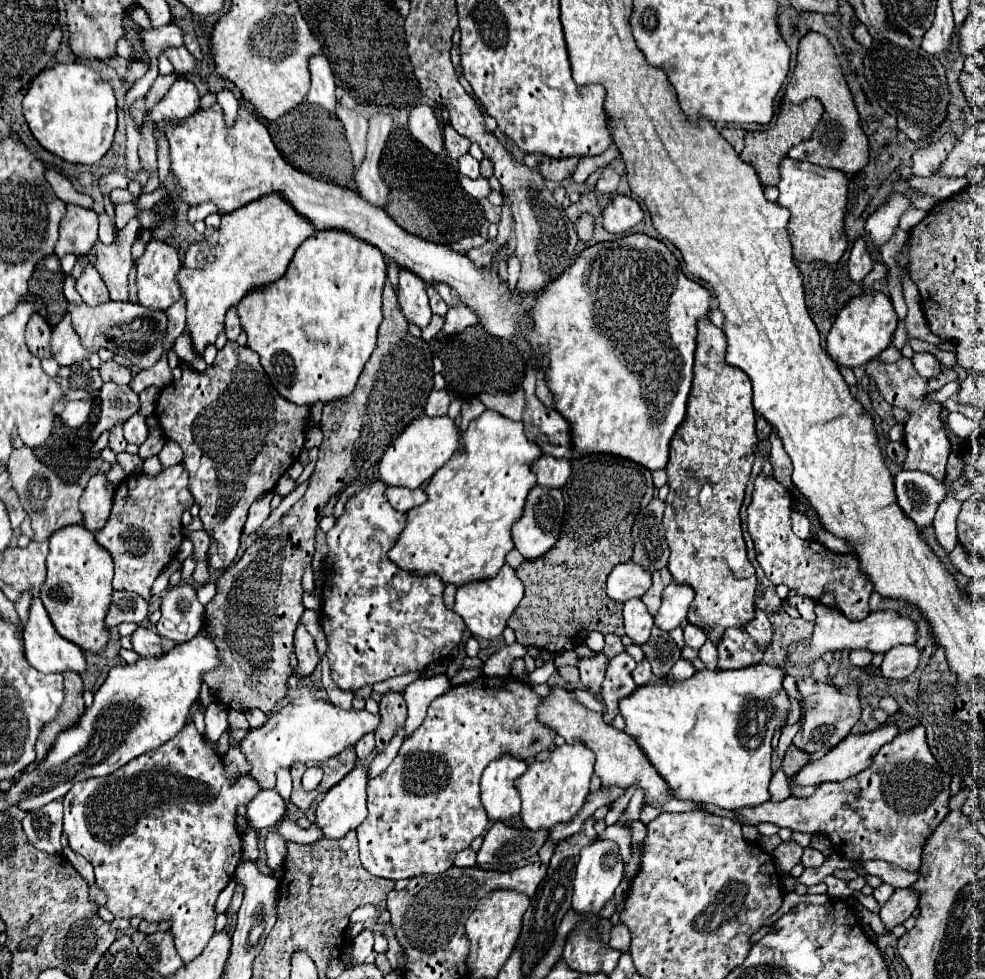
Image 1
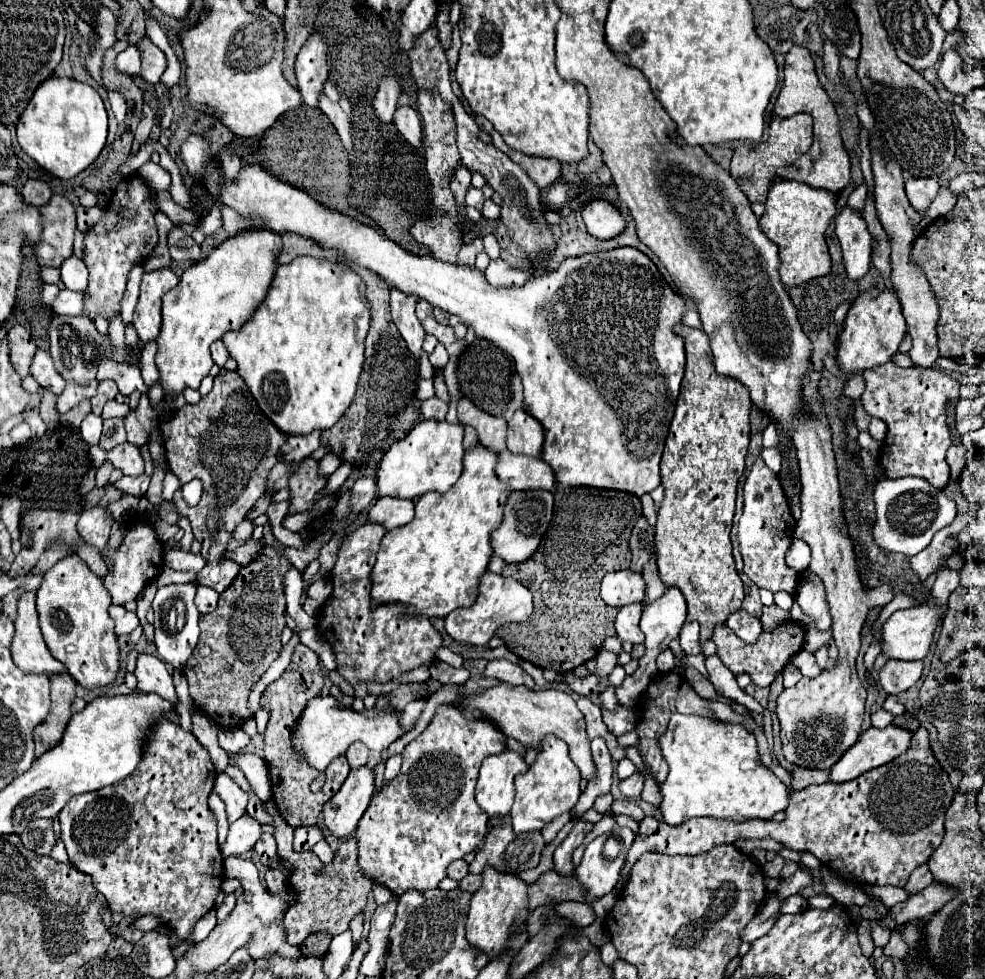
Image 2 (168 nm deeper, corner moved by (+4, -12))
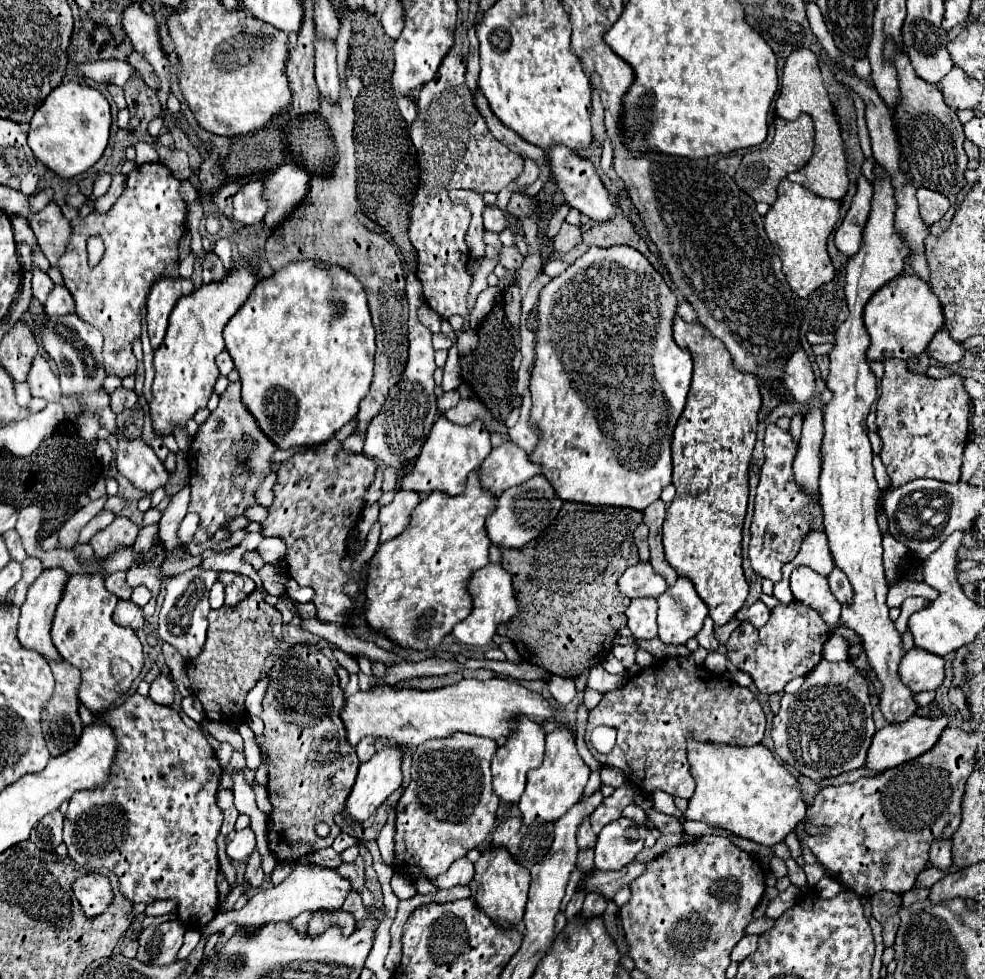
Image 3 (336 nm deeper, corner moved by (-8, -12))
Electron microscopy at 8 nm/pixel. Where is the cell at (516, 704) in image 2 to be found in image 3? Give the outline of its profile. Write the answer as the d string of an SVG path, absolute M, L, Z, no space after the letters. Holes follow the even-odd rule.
M495 677L491 681L463 679L457 685L433 689L433 691L415 691L415 689L397 689L397 687L373 687L369 691L359 691L351 699L347 699L341 719L347 729L347 739L355 747L363 737L387 737L397 745L407 749L415 749L427 739L445 739L453 733L471 733L479 737L499 739L509 735L509 725L515 715L525 713L535 723L543 723L549 717L561 715L551 709L551 705L539 695L513 679Z

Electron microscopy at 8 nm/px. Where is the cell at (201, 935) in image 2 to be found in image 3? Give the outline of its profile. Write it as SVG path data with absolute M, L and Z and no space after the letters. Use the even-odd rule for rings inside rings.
M187 929L184 942L177 955L178 960L185 960L201 939L201 934L196 929Z

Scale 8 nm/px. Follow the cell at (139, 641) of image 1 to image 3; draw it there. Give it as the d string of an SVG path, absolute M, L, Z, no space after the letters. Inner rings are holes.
M159 675L153 683L151 683L151 693L149 697L159 703L159 705L171 705L175 699L175 687L173 681L167 675Z

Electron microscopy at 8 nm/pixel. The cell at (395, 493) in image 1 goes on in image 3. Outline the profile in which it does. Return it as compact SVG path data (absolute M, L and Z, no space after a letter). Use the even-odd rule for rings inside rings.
M397 491L395 499L381 507L379 523L381 523L381 541L389 541L397 537L407 525L413 509L419 503L419 493L415 491Z

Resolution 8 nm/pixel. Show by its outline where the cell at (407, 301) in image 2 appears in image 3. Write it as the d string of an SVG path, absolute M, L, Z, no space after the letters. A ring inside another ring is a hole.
M417 275L407 277L407 289L405 289L407 301L409 301L409 351L407 351L407 363L401 381L391 387L389 397L379 411L379 415L373 417L373 421L367 427L367 441L363 453L389 465L399 471L405 471L407 467L413 465L417 459L433 423L441 417L441 411L437 409L435 403L435 381L433 381L433 371L437 369L435 359L433 359L433 345L431 345L431 333L427 327L423 327L417 319L417 309L423 305L423 291Z

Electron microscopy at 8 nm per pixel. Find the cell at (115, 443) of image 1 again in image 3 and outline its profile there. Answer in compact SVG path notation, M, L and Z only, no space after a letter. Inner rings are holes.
M103 497L103 499L99 499L99 501L91 501L87 507L83 507L81 511L77 511L77 513L61 527L61 531L59 531L59 543L61 543L61 547L71 549L71 547L75 545L75 541L77 541L77 537L79 537L79 531L103 509L105 501L107 501L107 497Z

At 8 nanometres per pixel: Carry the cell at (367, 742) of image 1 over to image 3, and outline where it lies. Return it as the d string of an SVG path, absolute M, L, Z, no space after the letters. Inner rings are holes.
M363 737L363 739L359 741L359 745L355 747L355 751L357 751L357 755L359 755L359 761L361 761L361 763L369 761L369 759L371 759L371 755L375 753L375 739L373 739L373 737Z

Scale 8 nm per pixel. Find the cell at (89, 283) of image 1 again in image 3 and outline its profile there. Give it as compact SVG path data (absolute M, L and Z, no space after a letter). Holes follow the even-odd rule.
M55 285L45 301L45 313L49 317L59 317L75 311L75 303L71 299L71 293L63 285Z

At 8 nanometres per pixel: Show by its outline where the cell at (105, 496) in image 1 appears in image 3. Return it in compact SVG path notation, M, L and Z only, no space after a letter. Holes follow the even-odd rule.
M115 519L109 527L99 531L91 539L91 547L99 559L111 557L115 551L123 547L131 547L135 543L135 537L139 533L139 527L131 523L129 519Z

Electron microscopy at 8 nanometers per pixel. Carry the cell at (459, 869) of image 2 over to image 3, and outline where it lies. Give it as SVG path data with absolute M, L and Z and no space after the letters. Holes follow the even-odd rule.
M463 857L463 859L457 859L447 873L439 875L437 879L431 879L431 883L439 889L451 889L451 887L457 887L457 885L469 885L473 881L473 863Z

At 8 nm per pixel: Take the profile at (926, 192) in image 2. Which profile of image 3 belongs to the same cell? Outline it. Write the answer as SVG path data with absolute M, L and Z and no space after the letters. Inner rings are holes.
M925 187L917 189L917 201L919 201L919 215L927 225L933 225L935 221L939 221L951 207L947 197L937 195L937 191L929 191Z

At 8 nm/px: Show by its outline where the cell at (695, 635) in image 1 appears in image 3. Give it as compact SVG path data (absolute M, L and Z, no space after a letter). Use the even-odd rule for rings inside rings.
M711 617L705 619L705 625L703 625L703 629L699 631L697 641L699 641L699 645L705 647L707 651L717 651L719 641L717 641L717 637L715 637L715 631L713 631L713 619L711 619Z

